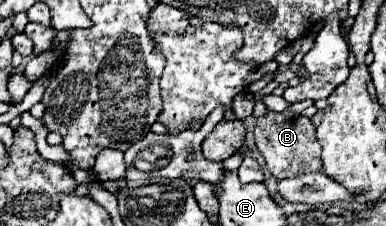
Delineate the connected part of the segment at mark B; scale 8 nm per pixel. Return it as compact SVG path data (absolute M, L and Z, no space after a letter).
M268 111L262 119L258 119L254 137L256 137L256 147L266 159L266 165L270 173L276 179L292 179L302 173L314 173L320 171L322 161L320 161L320 143L316 141L316 129L310 123L308 117L302 117L298 113L272 113Z

